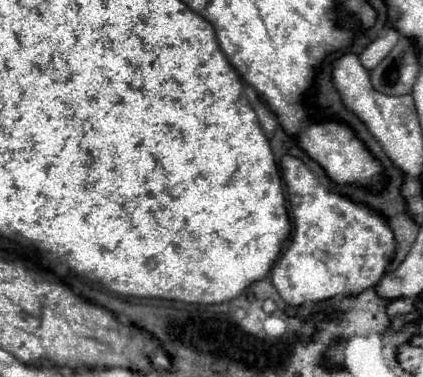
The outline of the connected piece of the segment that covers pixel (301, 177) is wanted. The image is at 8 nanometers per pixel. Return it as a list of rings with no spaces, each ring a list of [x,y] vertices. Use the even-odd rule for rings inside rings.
[[[285,155],[281,173],[293,213],[291,241],[271,269],[271,281],[281,299],[289,305],[303,305],[305,301],[317,303],[333,295],[359,295],[375,287],[395,253],[395,237],[387,219],[367,205],[319,185],[317,175],[299,157]],[[337,229],[343,231],[343,245],[333,241]]]

